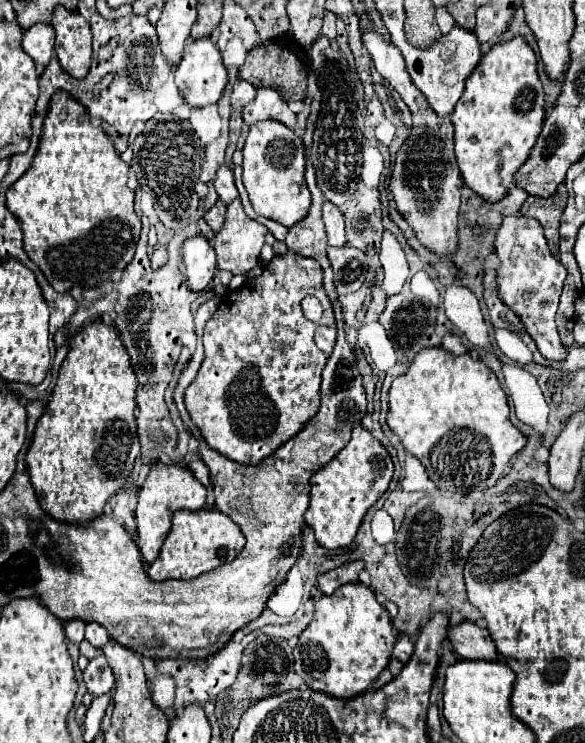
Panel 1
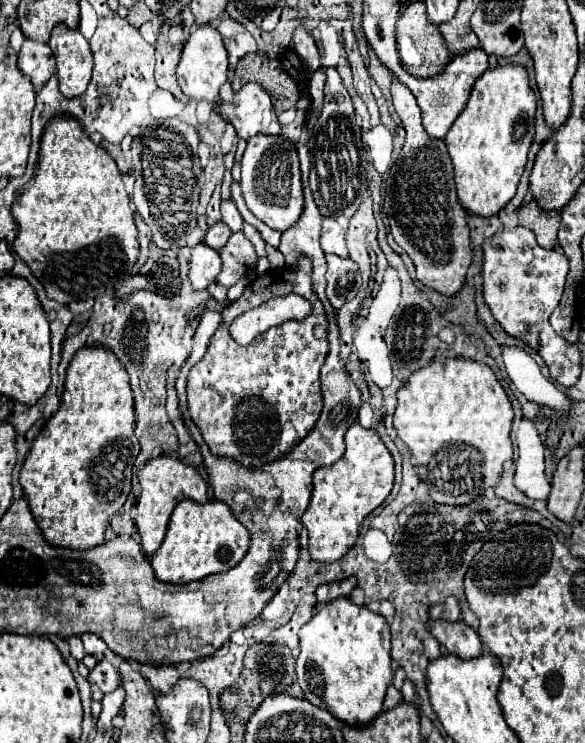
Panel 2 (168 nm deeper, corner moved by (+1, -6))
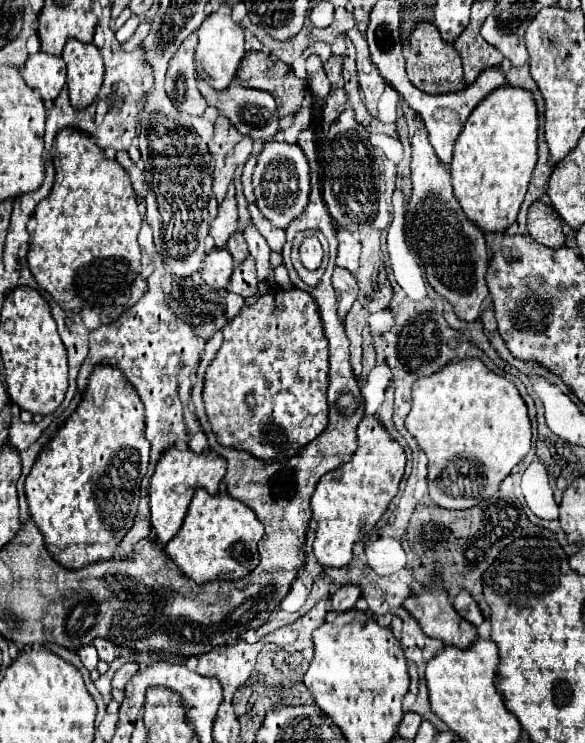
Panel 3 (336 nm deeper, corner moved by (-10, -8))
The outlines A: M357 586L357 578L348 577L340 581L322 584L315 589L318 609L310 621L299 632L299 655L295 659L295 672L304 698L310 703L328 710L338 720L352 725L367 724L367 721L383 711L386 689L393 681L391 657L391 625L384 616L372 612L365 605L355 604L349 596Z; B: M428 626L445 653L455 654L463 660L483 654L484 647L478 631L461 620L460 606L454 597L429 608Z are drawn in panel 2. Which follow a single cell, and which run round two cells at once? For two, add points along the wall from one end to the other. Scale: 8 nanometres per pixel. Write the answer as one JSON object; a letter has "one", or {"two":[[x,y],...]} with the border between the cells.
{"A":{"two":[[348,596],[342,595],[336,599],[319,604]]},"B":{"two":[[460,619],[455,621],[445,619],[429,621]]}}

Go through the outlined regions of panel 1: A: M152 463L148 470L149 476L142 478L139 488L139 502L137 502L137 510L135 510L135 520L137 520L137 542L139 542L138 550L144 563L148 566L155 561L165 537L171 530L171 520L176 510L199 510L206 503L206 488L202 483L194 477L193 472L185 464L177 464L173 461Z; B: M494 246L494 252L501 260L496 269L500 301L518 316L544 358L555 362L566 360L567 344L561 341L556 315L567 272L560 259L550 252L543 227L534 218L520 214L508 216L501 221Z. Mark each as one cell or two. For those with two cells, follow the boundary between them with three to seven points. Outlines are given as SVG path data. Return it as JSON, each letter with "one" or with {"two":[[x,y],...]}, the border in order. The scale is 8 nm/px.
{"A":"one","B":"one"}

